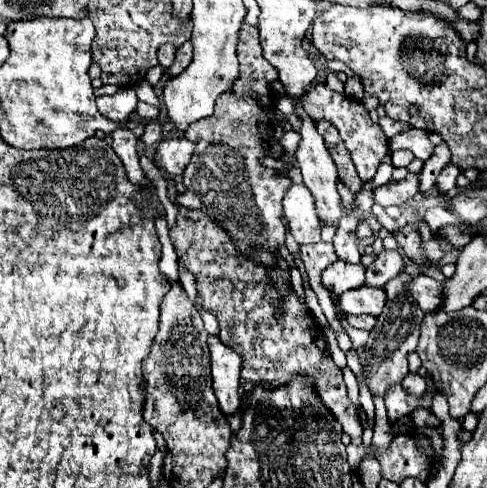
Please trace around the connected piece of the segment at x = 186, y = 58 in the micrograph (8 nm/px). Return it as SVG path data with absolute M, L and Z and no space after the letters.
M184 42L178 50L176 50L176 60L172 62L172 66L166 68L164 76L166 78L174 78L176 74L184 72L184 68L192 62L192 44L190 42Z

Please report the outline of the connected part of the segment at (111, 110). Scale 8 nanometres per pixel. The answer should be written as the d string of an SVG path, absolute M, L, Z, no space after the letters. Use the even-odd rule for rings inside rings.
M128 86L128 88L120 88L112 96L96 98L96 104L98 104L98 110L104 118L108 118L116 124L122 124L122 122L128 122L130 116L134 114L138 98L136 98L136 92Z

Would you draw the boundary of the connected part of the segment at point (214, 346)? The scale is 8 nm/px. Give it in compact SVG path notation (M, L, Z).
M208 336L210 364L212 364L212 388L224 414L234 414L240 402L240 356L226 346L218 336Z

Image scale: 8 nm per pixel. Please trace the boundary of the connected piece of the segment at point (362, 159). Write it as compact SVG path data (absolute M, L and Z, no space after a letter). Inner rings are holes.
M312 84L306 94L302 96L302 108L304 112L314 120L328 120L330 124L334 124L342 136L342 140L346 142L346 148L356 164L356 170L360 174L360 178L366 182L370 178L374 178L378 166L382 164L386 152L388 152L388 138L382 132L382 128L378 124L374 124L366 112L366 108L362 106L362 102L354 102L344 94L338 94L334 90L330 90L326 84Z

